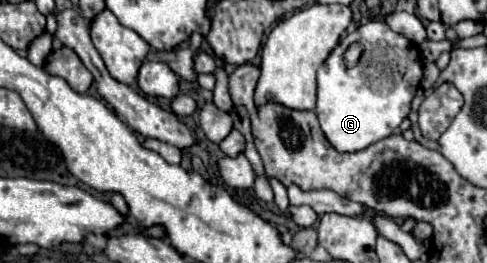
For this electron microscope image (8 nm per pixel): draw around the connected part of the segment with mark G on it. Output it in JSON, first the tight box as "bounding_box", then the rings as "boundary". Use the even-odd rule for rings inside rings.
{"bounding_box":[316,21,422,153],"boundary":[[[370,21],[346,35],[318,69],[316,115],[326,139],[340,153],[360,151],[384,137],[390,137],[410,113],[410,103],[422,79],[422,57],[418,47],[404,39],[404,35],[394,33],[390,27],[386,27],[382,35],[382,31],[376,29],[376,23],[378,21]],[[356,41],[364,41],[366,51],[358,65],[346,67],[344,51]],[[382,41],[386,41],[386,51],[372,51],[378,49],[378,43]]]}

